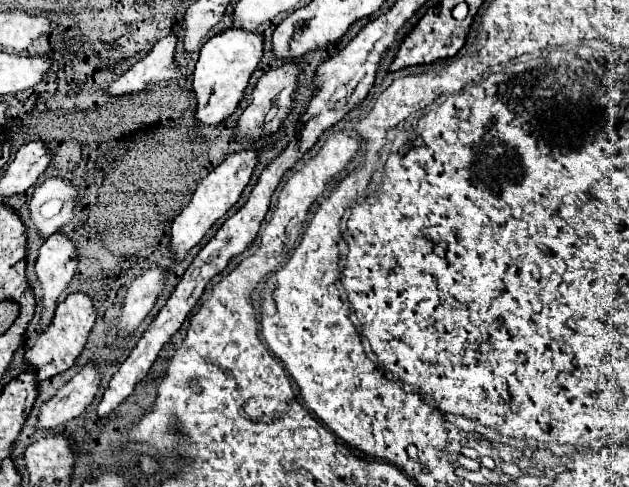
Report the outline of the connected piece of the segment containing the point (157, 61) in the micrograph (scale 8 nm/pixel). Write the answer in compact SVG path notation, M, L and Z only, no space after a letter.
M170 33L168 37L162 37L144 59L140 59L134 67L130 67L118 81L110 83L108 87L110 95L144 91L156 81L168 81L168 79L178 79L188 75L188 69L182 69L176 65L176 59L174 59L176 41L178 37L174 33Z

